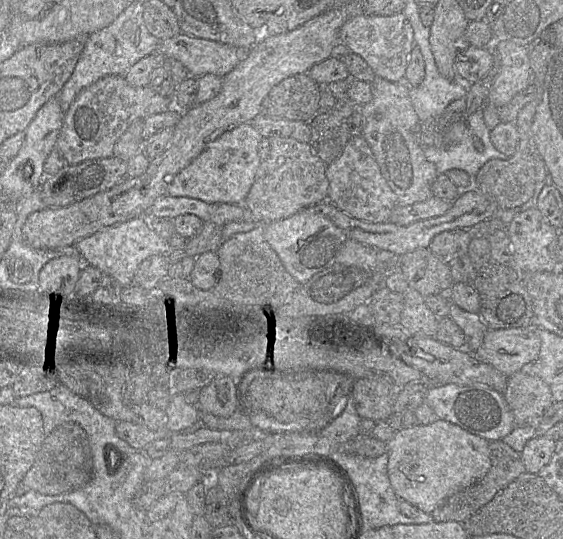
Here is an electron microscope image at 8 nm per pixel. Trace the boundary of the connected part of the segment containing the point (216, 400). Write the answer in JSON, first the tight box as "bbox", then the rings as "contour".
{"bbox":[197,376,239,417],"contour":[[[216,376],[207,386],[200,389],[197,408],[199,412],[219,417],[229,417],[239,409],[235,379]]]}

